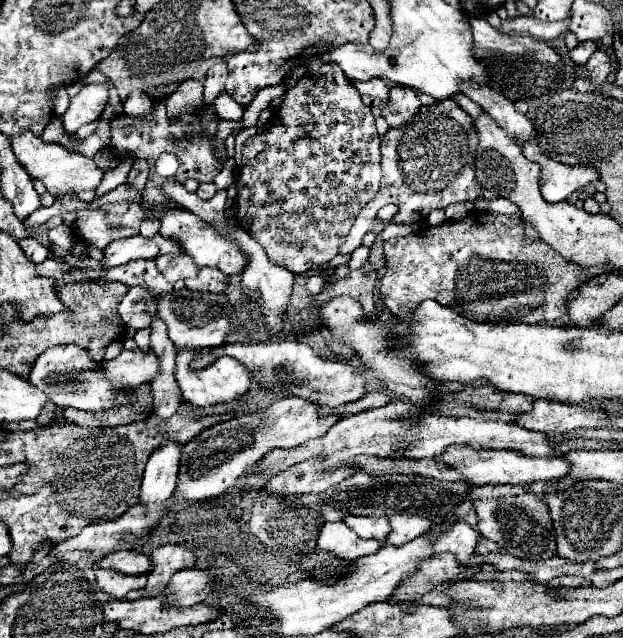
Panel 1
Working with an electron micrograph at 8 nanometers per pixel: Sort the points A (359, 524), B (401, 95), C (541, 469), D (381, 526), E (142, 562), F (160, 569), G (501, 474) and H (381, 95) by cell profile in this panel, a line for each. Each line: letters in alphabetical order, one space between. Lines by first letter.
A D
B
C G
E
F
H

